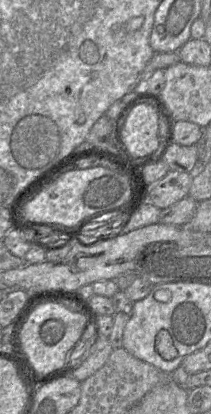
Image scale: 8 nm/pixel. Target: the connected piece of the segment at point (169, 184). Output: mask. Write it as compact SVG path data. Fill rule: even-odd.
M170 170L162 179L148 188L148 199L159 209L165 209L188 196L193 175Z

